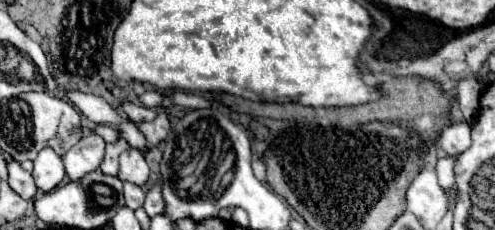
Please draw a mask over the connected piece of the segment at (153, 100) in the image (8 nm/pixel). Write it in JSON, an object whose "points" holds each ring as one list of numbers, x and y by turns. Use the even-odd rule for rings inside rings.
{"points":[[151,90,151,92,145,92,145,94,141,94,141,96,139,96,139,100,141,100,141,104,143,104,143,106,147,106,147,108,161,108,163,94,161,94,161,92,155,92,155,90]]}

